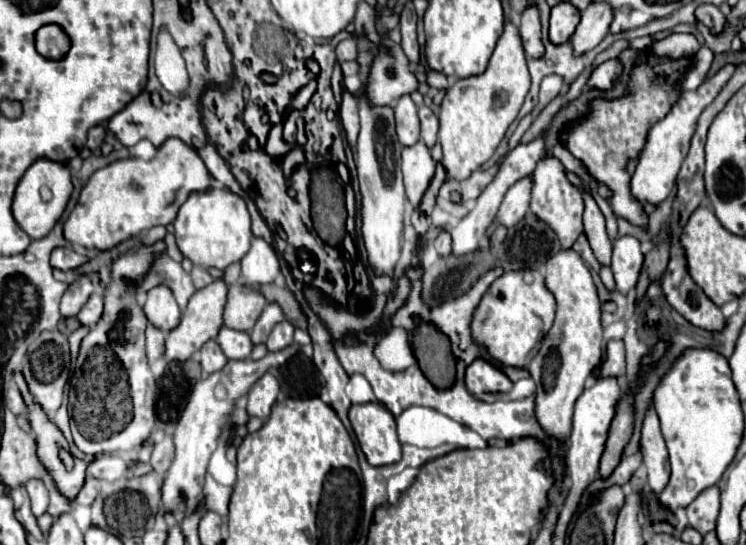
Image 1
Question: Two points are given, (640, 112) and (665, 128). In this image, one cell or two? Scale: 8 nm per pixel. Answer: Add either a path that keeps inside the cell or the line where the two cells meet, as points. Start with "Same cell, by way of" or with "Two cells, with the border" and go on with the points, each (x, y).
Two cells, with the border (637, 158), (644, 146), (650, 127), (668, 114), (672, 105), (680, 97), (681, 92)

